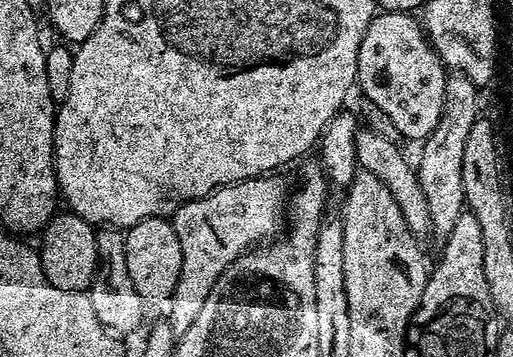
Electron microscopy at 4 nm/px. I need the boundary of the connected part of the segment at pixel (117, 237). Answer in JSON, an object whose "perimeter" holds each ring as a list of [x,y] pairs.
{"perimeter":[[[100,227],[96,232],[96,270],[92,275],[92,282],[86,290],[90,299],[90,307],[94,307],[94,315],[98,315],[98,323],[102,323],[104,328],[113,334],[132,333],[140,324],[143,326],[144,309],[146,303],[134,291],[134,283],[130,283],[130,271],[126,271],[126,247],[124,246],[124,233],[115,227]]]}

